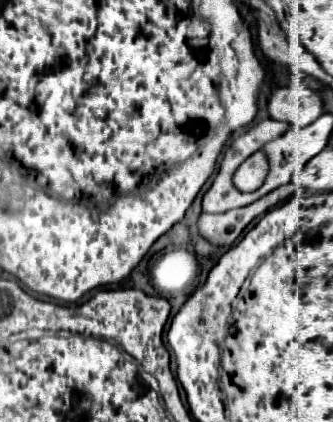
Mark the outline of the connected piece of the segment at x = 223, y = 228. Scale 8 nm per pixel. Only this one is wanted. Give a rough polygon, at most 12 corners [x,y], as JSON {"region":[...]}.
{"region":[[288,183],[258,201],[198,219],[200,235],[230,247],[252,219],[296,193]]}

